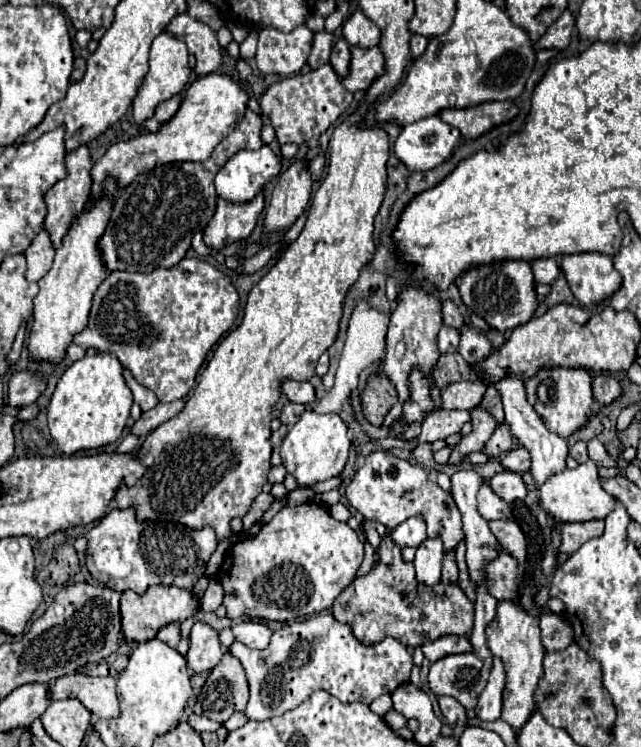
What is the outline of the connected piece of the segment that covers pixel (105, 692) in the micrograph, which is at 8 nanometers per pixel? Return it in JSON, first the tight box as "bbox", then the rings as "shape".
{"bbox":[47,673,119,719],"shape":[[[83,673],[65,675],[49,683],[47,697],[49,701],[77,697],[93,713],[93,717],[111,719],[119,715],[115,677],[89,677]]]}

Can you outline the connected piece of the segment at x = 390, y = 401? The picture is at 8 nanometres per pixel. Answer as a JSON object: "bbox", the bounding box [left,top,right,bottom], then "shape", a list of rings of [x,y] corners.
{"bbox":[363,375,397,425],"shape":[[[375,375],[363,393],[363,415],[369,423],[381,425],[389,409],[397,403],[397,393],[385,375]]]}

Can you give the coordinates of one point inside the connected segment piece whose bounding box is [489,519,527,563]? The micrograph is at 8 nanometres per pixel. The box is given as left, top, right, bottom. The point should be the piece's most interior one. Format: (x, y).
(508, 532)

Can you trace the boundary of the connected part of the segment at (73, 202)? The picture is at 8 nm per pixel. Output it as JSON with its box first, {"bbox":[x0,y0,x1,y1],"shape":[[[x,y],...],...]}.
{"bbox":[45,145,93,249],"shape":[[[83,145],[73,153],[67,153],[65,157],[65,165],[67,165],[67,177],[63,177],[61,181],[57,181],[45,195],[45,203],[47,203],[47,217],[45,217],[45,229],[51,235],[53,247],[57,249],[69,229],[69,225],[73,223],[73,219],[83,211],[87,199],[89,199],[89,191],[91,191],[91,177],[89,177],[89,169],[93,167],[91,163],[91,155],[89,149]]]}

